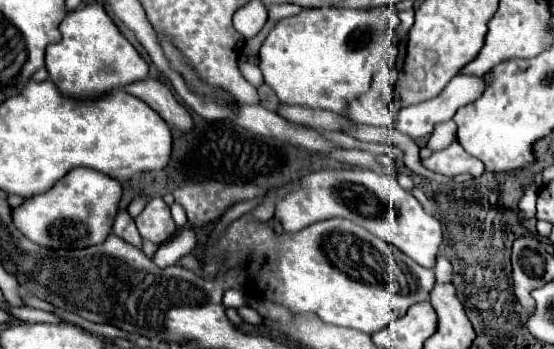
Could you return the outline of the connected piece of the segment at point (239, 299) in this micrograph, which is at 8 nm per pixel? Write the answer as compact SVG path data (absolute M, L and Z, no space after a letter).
M236 289L226 290L224 292L224 306L226 308L240 308L246 305L246 296L245 294Z

